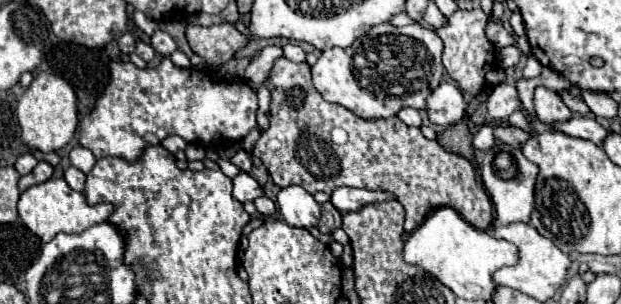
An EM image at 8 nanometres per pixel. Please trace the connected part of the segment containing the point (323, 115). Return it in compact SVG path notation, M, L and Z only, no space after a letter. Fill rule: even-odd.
M281 55L273 63L273 71L269 77L271 87L271 125L267 131L261 133L259 141L253 147L253 155L259 157L269 171L271 179L279 187L299 185L305 187L311 195L317 191L331 193L337 187L357 187L369 191L389 191L405 209L405 231L411 233L423 219L437 207L451 207L455 209L467 223L477 229L487 229L493 223L493 205L485 191L485 187L477 181L475 169L471 161L461 155L445 151L437 141L429 141L423 137L419 127L409 127L399 117L393 119L361 119L353 115L353 111L337 105L327 103L321 93L313 87L311 67L307 63L293 63ZM343 127L349 135L345 145L331 143L331 129Z

